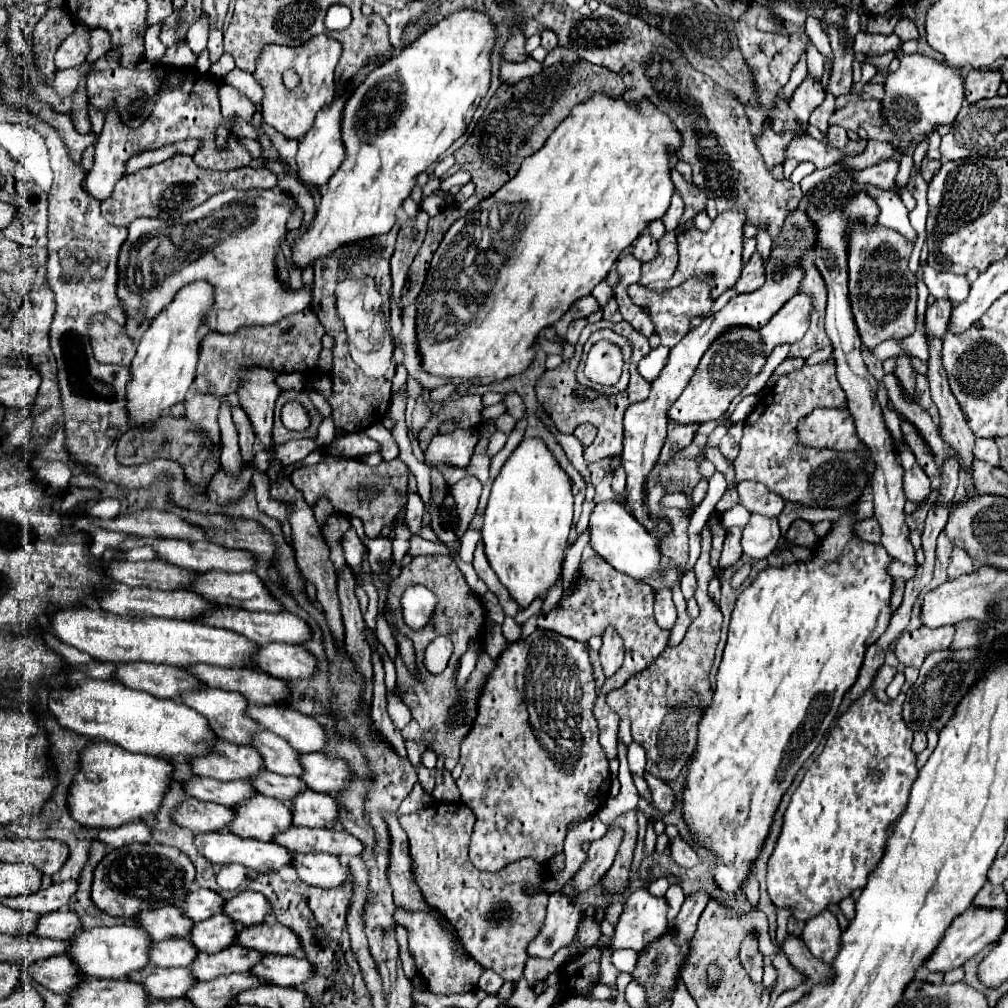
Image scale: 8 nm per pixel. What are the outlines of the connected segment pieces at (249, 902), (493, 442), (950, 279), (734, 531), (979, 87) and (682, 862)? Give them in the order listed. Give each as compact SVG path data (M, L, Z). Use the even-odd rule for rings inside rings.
M243 890L237 896L227 898L221 906L221 912L243 926L251 926L263 922L263 918L269 916L269 908L269 902L261 894L253 890Z
M497 430L489 440L489 448L487 448L489 456L495 456L505 446L505 442L507 442L507 434Z
M923 264L923 282L927 284L929 292L935 298L951 298L951 302L961 302L963 298L967 298L967 278L965 276L957 276L951 272L937 272L931 266Z
M729 528L725 534L725 542L723 542L723 552L721 552L721 560L719 566L721 570L733 568L741 556L743 556L743 548L741 548L741 528Z
M971 70L965 78L965 100L969 104L975 104L977 100L991 98L997 94L997 88L1001 84L999 70Z
M681 836L669 840L669 856L673 858L675 864L683 868L693 868L701 864L701 858L697 856L697 852Z

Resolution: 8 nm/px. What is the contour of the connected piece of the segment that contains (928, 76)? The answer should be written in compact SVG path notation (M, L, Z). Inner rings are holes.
M901 46L895 48L900 65L885 80L885 98L881 100L883 124L897 134L893 146L899 152L909 152L913 144L919 144L925 136L935 132L937 126L951 124L963 106L963 78L961 70L947 64L939 64L921 54L905 54Z

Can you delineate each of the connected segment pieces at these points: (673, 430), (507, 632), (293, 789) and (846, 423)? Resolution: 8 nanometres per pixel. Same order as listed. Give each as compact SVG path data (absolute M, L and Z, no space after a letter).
M669 422L669 436L665 440L665 446L661 450L661 458L659 462L669 460L677 450L685 448L691 444L695 432L699 426L675 426L675 422Z
M505 618L505 622L503 622L503 636L505 636L507 644L517 642L519 636L521 636L521 626L515 624L513 618Z
M267 770L251 776L249 782L251 782L253 790L257 790L259 794L277 798L281 802L289 802L299 790L307 788L307 786L303 786L303 782L297 776L279 776L279 774L271 774Z
M817 408L803 422L799 422L797 430L799 430L799 442L803 446L809 446L809 448L833 448L833 450L839 450L839 452L845 452L845 450L859 452L859 456L865 458L865 460L869 460L869 464L871 464L871 452L863 446L863 442L859 442L849 410Z

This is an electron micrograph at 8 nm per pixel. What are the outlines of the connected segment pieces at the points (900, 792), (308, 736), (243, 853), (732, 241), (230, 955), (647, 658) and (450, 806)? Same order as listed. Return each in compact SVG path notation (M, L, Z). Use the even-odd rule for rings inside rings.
M869 688L859 696L827 738L825 750L807 770L801 786L791 796L777 846L767 866L767 890L777 908L789 908L795 920L809 920L829 904L839 904L853 890L867 884L869 874L885 854L891 824L905 812L911 786L917 778L917 756L911 750L913 732L901 718L903 696L883 704Z
M247 706L247 716L265 730L281 736L297 752L319 752L325 746L325 730L315 718L289 710L287 706Z
M203 832L193 840L199 854L211 864L243 864L255 872L271 872L287 866L289 850L275 842L239 838L229 832Z
M729 210L719 214L711 228L705 232L699 230L683 230L677 234L677 246L679 246L679 266L677 272L673 274L673 278L669 280L657 280L647 284L649 290L663 294L669 288L681 286L685 280L693 278L693 276L703 276L709 278L709 286L711 286L711 298L717 300L725 290L733 288L739 274L741 274L741 250L743 250L743 212L741 210Z
M231 944L229 948L215 954L197 954L197 958L191 964L191 974L195 980L205 982L209 978L229 976L233 972L249 972L251 966L259 962L259 958L263 958L263 954L259 954L257 950L243 950L243 946Z
M595 558L595 560L589 560L579 570L579 578L577 578L577 584L573 586L573 592L565 596L553 612L539 616L539 626L545 630L563 634L567 638L579 640L579 642L589 640L593 634L601 636L603 626L615 626L615 630L619 630L621 638L625 640L625 662L619 668L619 672L615 672L611 678L605 680L593 708L595 710L593 714L599 722L601 746L607 758L613 760L617 756L619 716L609 710L605 696L607 692L621 688L631 676L647 670L647 666L651 666L651 662L655 662L657 656L663 652L669 638L669 632L661 630L653 618L653 590L647 584L637 582L631 576L617 572L613 566L607 566L607 562L601 562L601 558Z
M445 802L445 804L431 804L425 806L413 814L399 816L401 828L409 836L409 854L413 858L411 872L413 878L423 894L423 900L435 908L439 914L443 914L459 932L459 938L463 942L463 948L483 966L499 976L503 976L507 982L515 982L523 976L523 968L527 962L527 946L529 942L539 934L539 928L543 926L545 912L547 912L547 894L527 896L523 892L523 886L529 884L529 874L545 874L543 864L531 862L531 860L519 860L509 866L505 866L499 872L481 872L477 870L469 860L469 842L473 834L475 814L471 808L463 806L463 802Z

